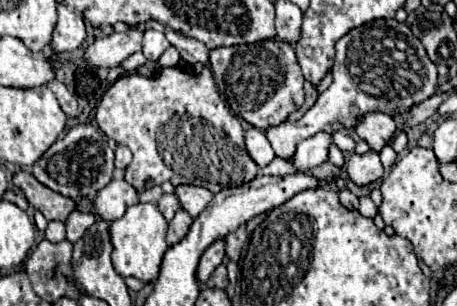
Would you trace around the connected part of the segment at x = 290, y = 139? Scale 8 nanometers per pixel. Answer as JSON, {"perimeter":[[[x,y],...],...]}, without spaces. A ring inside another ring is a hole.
{"perimeter":[[[388,18],[354,28],[336,42],[332,76],[332,86],[318,96],[316,104],[300,120],[286,120],[280,126],[266,130],[278,158],[290,162],[302,140],[322,130],[336,132],[340,128],[352,128],[368,112],[386,112],[390,116],[408,112],[414,104],[420,104],[436,92],[438,72],[410,28],[394,18]],[[350,70],[354,70],[354,76]]]}

